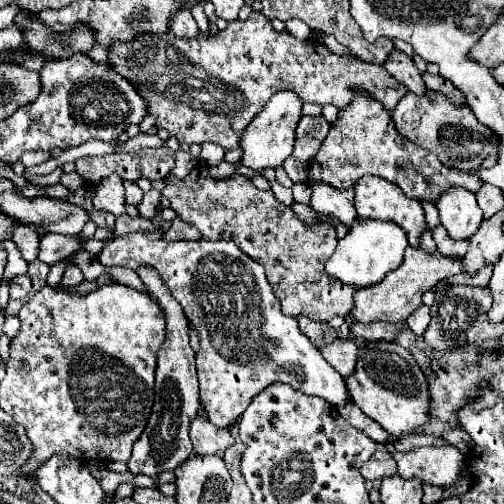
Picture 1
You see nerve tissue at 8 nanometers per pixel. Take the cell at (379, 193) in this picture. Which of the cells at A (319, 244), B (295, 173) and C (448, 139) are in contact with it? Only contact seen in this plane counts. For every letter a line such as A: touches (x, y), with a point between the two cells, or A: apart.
A: apart
B: apart
C: apart

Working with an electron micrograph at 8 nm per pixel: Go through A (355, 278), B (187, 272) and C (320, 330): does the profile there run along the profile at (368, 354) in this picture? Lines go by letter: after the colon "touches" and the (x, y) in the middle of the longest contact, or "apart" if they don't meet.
A: apart
B: touches (347, 389)
C: apart

